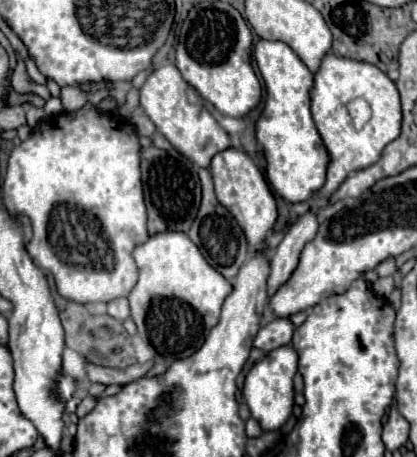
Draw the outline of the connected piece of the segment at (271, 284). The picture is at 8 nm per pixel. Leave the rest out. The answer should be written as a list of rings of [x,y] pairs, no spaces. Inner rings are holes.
[[[312,205],[312,211],[302,215],[284,235],[282,243],[278,245],[274,257],[270,259],[270,275],[268,275],[268,297],[272,297],[294,273],[298,267],[298,257],[308,241],[314,239],[318,231],[316,221],[318,205]]]

